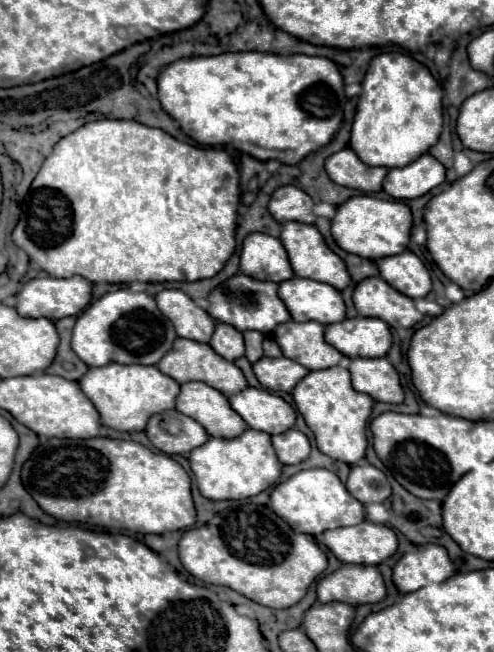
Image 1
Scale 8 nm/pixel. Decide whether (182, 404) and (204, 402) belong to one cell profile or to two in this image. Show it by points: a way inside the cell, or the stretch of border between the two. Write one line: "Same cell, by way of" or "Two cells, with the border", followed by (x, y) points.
Same cell, by way of (194, 405)

